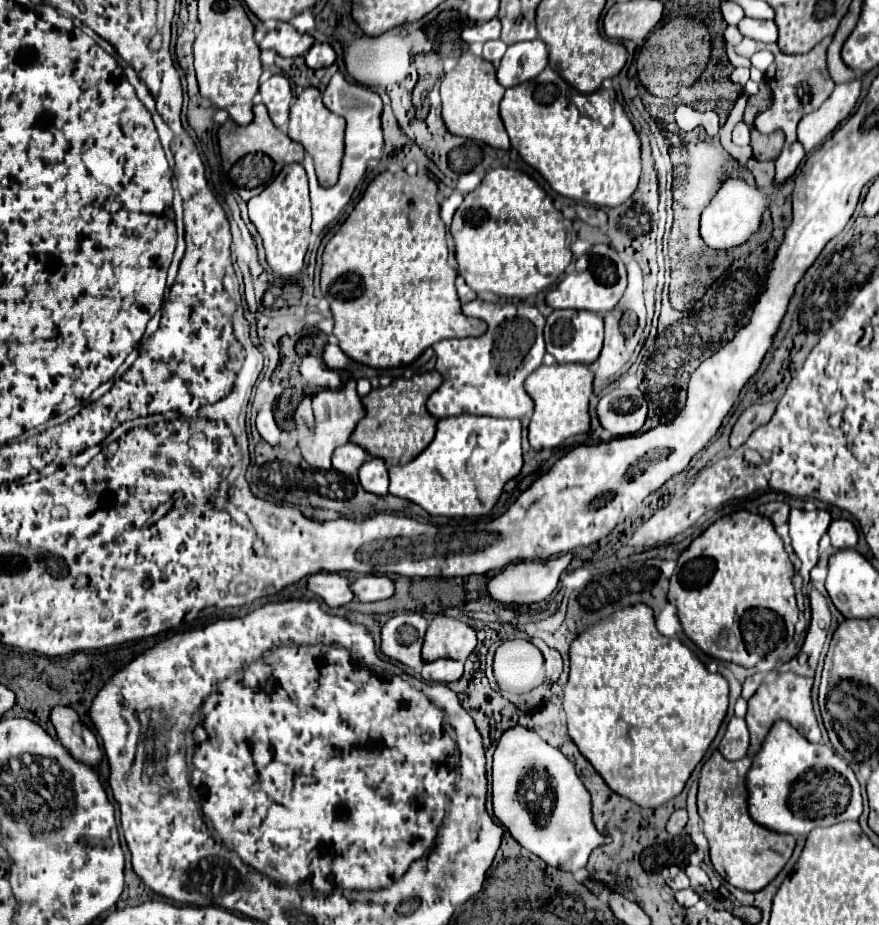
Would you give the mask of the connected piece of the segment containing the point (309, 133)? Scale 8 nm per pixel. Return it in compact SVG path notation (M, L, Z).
M306 87L290 107L288 135L290 139L302 143L306 153L314 159L316 175L322 187L332 187L338 181L340 161L344 155L344 127L346 127L344 117L334 115L324 107L322 95L316 87Z

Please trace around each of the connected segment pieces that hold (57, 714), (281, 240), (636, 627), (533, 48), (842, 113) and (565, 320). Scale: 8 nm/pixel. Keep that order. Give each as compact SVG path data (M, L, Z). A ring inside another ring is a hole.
M54 707L50 719L56 727L58 741L76 761L92 769L100 765L102 751L98 747L98 741L94 733L80 721L76 711L72 711L70 707Z
M300 163L286 165L280 177L270 183L260 195L248 201L248 217L256 225L270 269L280 277L294 277L304 267L304 255L310 241L310 197L308 197L308 179Z
M636 603L598 621L596 625L588 627L582 635L578 635L574 639L574 643L570 645L570 677L568 677L568 685L564 689L564 711L568 715L568 733L570 733L572 741L576 743L580 753L592 763L592 767L598 771L598 775L606 781L606 785L612 787L618 795L624 795L642 807L658 807L682 793L690 773L702 761L704 753L708 751L710 743L714 741L714 737L726 717L726 711L728 711L728 681L720 673L714 673L714 675L708 673L705 665L702 665L702 661L680 639L670 639L670 637L660 635L654 625L652 609L644 603Z
M540 39L510 45L498 65L498 83L514 87L534 79L548 65L548 49Z
M860 79L850 81L848 85L836 85L832 97L828 97L828 101L820 109L804 117L804 121L800 121L798 141L802 143L806 153L820 147L836 131L836 127L852 113L858 97Z
M552 311L550 317L546 319L546 329L544 329L544 339L546 339L546 351L554 355L556 363L584 363L590 365L596 361L602 349L602 339L604 339L604 325L602 317L590 311Z

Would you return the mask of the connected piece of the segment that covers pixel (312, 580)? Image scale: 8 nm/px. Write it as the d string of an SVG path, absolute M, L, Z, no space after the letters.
M316 573L308 577L308 589L322 597L328 607L342 607L352 601L352 593L348 589L350 579L340 573Z

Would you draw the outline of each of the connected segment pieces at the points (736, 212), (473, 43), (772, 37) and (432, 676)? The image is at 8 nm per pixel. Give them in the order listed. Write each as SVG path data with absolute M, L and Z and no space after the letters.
M726 177L718 189L718 193L712 197L712 201L706 205L702 211L702 221L700 221L700 235L704 243L710 249L732 249L744 245L758 229L762 223L764 211L770 207L770 197L762 191L758 185L748 185L740 177Z
M490 19L488 23L478 23L467 26L462 31L462 40L468 44L465 52L472 53L476 57L482 57L482 48L486 41L490 39L500 39L500 21Z
M744 17L738 23L738 29L744 37L750 37L760 43L776 43L778 41L778 27L774 21L756 21Z
M438 659L432 663L426 663L422 667L422 679L430 683L450 683L458 681L464 673L464 665L454 659Z

